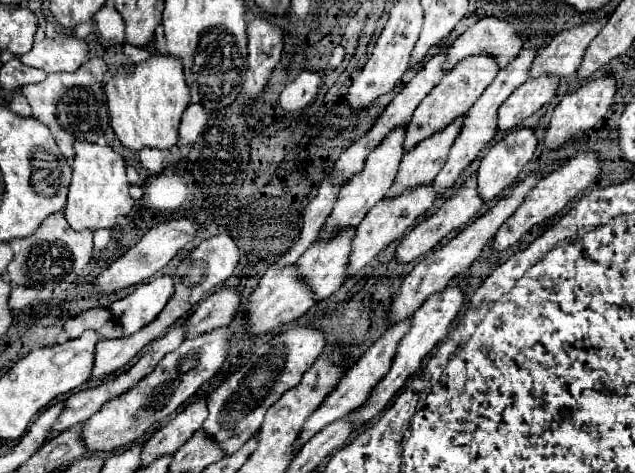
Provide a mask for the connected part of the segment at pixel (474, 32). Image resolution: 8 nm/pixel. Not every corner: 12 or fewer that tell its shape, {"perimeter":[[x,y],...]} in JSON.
{"perimeter":[[483,16],[453,42],[445,70],[489,52],[503,68],[523,40],[507,18]]}

